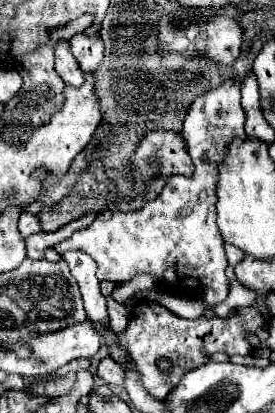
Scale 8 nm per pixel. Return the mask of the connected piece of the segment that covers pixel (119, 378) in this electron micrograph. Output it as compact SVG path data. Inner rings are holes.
M105 357L101 359L99 367L97 367L97 375L109 383L109 385L117 385L117 387L123 387L123 369L121 365L117 365L111 357Z

